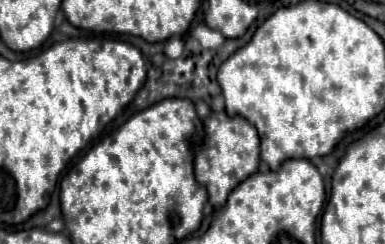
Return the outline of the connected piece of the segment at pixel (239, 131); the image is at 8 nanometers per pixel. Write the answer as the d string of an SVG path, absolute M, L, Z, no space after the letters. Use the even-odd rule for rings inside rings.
M213 112L213 116L205 122L205 142L195 146L195 176L197 182L207 188L209 204L215 210L223 208L227 202L227 192L231 192L231 188L235 188L243 176L251 176L251 172L259 170L259 152L259 134L245 118L229 118L225 112Z

